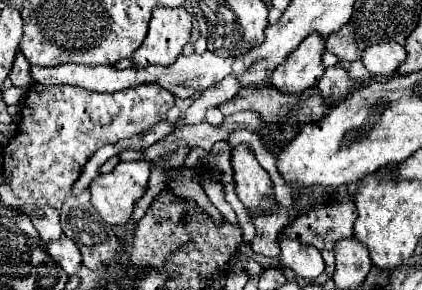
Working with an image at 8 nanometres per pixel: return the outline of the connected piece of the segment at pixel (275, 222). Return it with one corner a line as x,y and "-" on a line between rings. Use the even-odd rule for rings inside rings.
279,207
279,215
255,215
251,217
255,223
256,235
253,239
252,248
255,253
279,259
281,247
279,247
279,237
283,227
289,223
287,211

